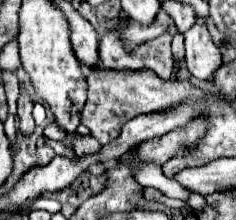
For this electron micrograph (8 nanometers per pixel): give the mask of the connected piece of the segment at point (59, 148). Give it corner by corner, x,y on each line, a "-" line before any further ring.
44,136
45,143
53,148
55,153
60,156
67,156
68,158
75,158
75,153
72,149
69,149
63,142
54,141

